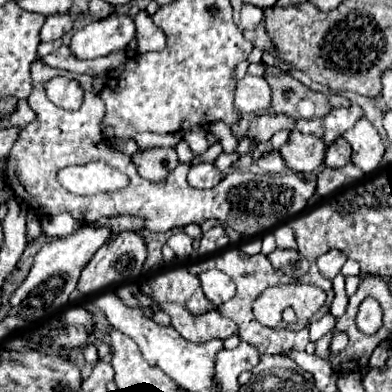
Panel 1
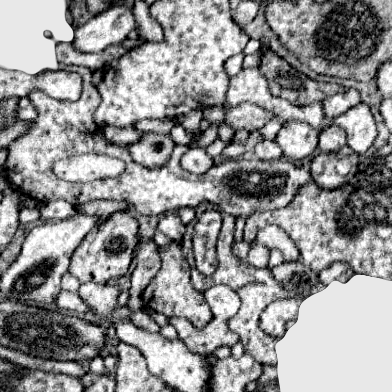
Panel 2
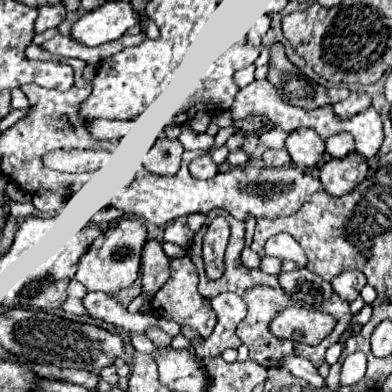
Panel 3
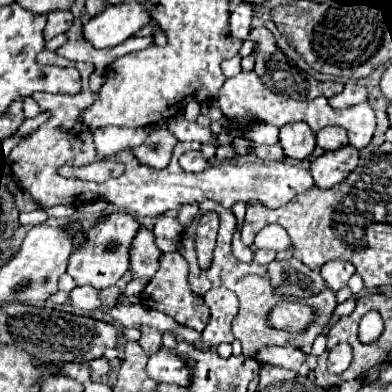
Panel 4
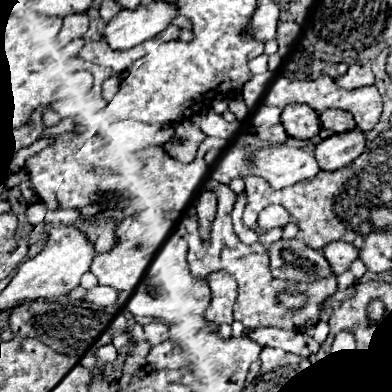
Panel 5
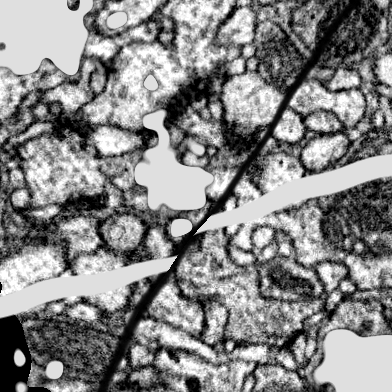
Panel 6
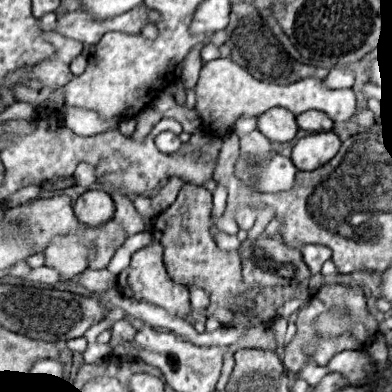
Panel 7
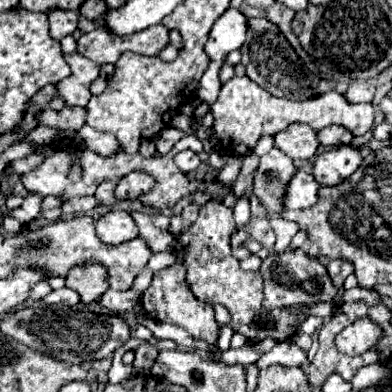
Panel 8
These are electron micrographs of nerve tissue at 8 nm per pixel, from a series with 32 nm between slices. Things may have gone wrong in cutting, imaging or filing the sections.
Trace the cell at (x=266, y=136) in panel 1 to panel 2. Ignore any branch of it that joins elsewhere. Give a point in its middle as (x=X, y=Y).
(x=245, y=117)

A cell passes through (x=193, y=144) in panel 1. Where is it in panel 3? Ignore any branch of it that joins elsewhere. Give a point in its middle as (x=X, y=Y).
(x=199, y=125)

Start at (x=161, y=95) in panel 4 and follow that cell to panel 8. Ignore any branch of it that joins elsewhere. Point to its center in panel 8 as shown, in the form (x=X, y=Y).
(x=145, y=94)

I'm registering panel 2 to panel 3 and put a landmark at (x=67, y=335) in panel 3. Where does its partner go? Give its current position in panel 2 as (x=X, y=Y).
(x=59, y=328)

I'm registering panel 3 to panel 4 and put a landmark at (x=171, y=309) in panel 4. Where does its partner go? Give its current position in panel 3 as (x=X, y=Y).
(x=180, y=317)

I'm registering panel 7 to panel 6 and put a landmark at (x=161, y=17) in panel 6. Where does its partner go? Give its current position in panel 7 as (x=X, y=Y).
(x=144, y=8)

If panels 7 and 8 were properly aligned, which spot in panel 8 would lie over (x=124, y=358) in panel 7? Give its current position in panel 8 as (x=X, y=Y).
(x=150, y=378)

